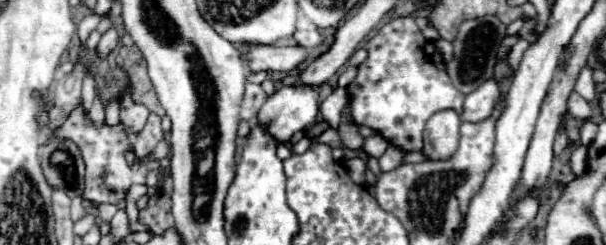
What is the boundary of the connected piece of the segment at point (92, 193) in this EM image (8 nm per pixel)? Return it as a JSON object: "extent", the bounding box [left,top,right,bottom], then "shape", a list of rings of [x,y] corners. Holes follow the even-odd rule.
{"extent":[55,107,165,205],"shape":[[[81,107],[75,109],[67,121],[55,131],[55,135],[59,137],[67,137],[71,141],[77,143],[77,147],[81,149],[87,173],[85,173],[85,193],[83,197],[91,199],[95,205],[99,203],[119,203],[125,199],[125,193],[129,189],[129,185],[133,183],[145,183],[145,175],[151,169],[157,169],[159,163],[157,161],[147,161],[147,155],[153,151],[153,147],[165,137],[163,129],[161,129],[161,117],[157,115],[149,115],[149,121],[145,125],[145,129],[137,135],[127,135],[123,125],[117,127],[103,127],[103,129],[95,129],[93,123],[83,115]],[[125,149],[133,149],[137,155],[137,161],[133,167],[127,165],[123,153]]]}

